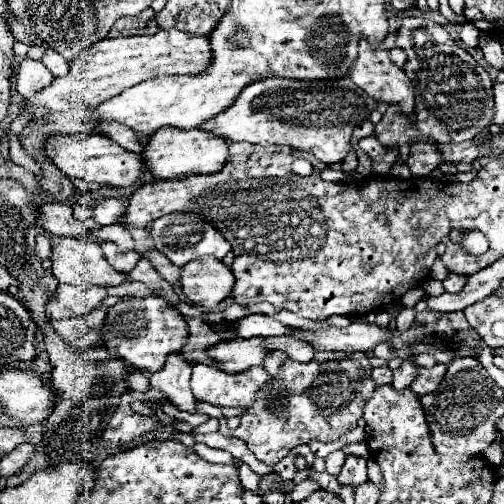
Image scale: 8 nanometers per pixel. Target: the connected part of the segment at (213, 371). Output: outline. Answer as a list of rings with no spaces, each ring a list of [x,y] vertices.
[[[196,363],[192,367],[190,389],[198,401],[224,407],[248,407],[266,379],[268,373],[262,367],[250,367],[248,371],[230,375],[216,367]]]

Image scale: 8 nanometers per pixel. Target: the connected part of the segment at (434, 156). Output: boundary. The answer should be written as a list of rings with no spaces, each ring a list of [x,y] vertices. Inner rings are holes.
[[[414,143],[410,145],[410,159],[406,161],[414,177],[428,177],[440,165],[440,153],[436,145]]]

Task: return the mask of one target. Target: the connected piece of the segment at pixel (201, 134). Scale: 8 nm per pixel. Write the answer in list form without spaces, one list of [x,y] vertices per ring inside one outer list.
[[[160,127],[154,131],[144,145],[142,161],[150,173],[150,179],[182,179],[190,175],[208,175],[220,171],[228,157],[228,141],[220,139],[212,133],[192,129],[192,131],[176,131],[174,127]]]

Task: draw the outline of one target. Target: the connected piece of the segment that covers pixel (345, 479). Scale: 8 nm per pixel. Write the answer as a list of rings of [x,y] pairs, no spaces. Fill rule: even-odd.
[[[348,457],[336,479],[340,481],[340,485],[350,485],[350,487],[358,487],[358,485],[366,483],[368,481],[368,477],[366,477],[366,459]]]

